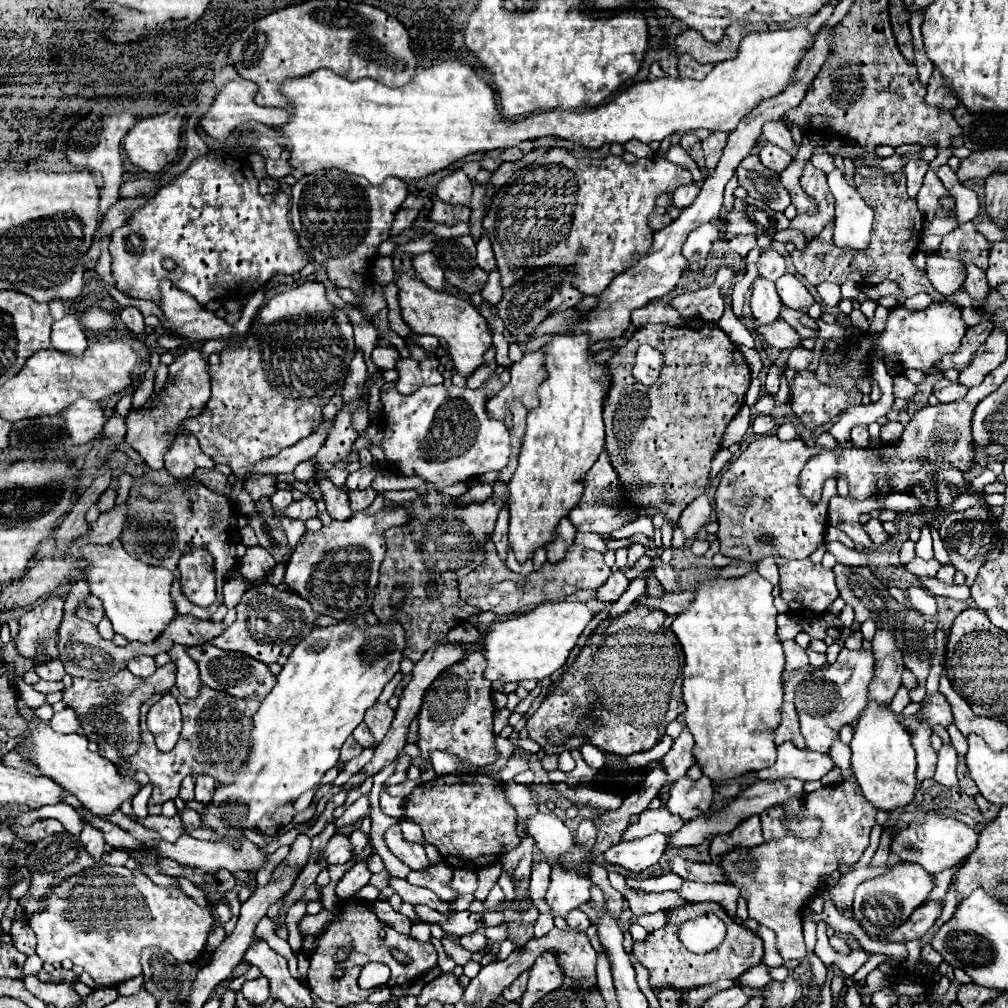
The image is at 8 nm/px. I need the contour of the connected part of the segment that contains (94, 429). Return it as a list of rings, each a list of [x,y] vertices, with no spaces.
[[[77,399],[61,415],[65,417],[67,431],[73,439],[73,443],[77,443],[77,445],[83,445],[83,443],[89,443],[91,439],[95,439],[105,425],[103,407],[89,399]]]

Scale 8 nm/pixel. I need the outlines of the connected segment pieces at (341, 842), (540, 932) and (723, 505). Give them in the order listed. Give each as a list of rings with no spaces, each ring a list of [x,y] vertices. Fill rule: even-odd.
[[[333,835],[329,839],[329,845],[325,849],[327,863],[347,863],[353,859],[353,845],[349,841],[349,835]]]
[[[539,915],[537,923],[535,923],[533,937],[545,937],[545,933],[549,933],[551,929],[553,929],[553,917],[551,915]]]
[[[763,435],[763,437],[757,437],[753,443],[749,443],[749,447],[733,463],[729,463],[715,491],[715,513],[719,521],[717,539],[721,543],[721,553],[725,557],[743,559],[743,561],[759,561],[771,555],[779,555],[787,559],[805,559],[823,543],[823,535],[827,529],[827,505],[829,505],[829,499],[837,495],[837,481],[827,479],[823,497],[819,503],[807,501],[797,487],[797,479],[803,465],[821,451],[823,447],[815,445],[811,449],[805,443],[801,443],[801,439],[779,441],[777,435]],[[767,537],[771,537],[773,543],[765,543]]]

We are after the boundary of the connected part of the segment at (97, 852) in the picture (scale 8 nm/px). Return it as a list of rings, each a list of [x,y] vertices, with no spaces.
[[[85,825],[85,829],[83,829],[83,833],[81,833],[79,839],[85,845],[87,853],[95,859],[95,865],[97,865],[99,859],[101,859],[101,855],[105,853],[105,847],[107,847],[107,843],[103,839],[103,833],[99,829],[93,829],[93,827]]]

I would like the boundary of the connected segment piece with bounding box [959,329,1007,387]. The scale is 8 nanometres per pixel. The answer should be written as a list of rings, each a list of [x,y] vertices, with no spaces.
[[[993,329],[989,335],[989,341],[977,349],[973,361],[969,363],[969,369],[963,369],[959,373],[959,383],[965,387],[975,387],[979,385],[985,375],[1001,365],[1007,359],[1007,333],[1001,329]]]

